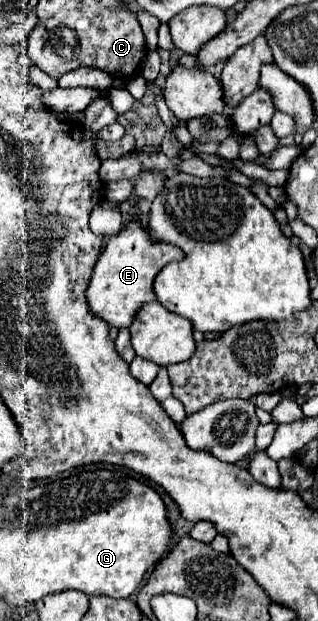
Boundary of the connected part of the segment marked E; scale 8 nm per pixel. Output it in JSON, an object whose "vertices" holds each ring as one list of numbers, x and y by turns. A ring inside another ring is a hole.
{"vertices":[[131,221,119,235,109,239,95,265,91,283,87,287,87,303,91,313,117,329,129,327,137,311,145,303,151,303,155,299,153,293,155,275,169,261,179,261,179,259,183,259,183,251,179,247,167,243,153,243,149,239,147,229,141,227,137,221]]}

